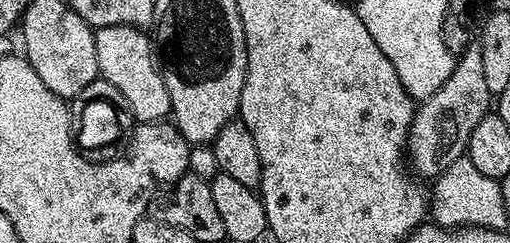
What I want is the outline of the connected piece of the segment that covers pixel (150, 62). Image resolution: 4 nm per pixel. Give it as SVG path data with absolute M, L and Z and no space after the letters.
M111 25L95 31L95 57L100 78L107 80L127 97L134 120L141 125L157 125L171 112L171 97L161 76L158 56L150 36L138 27Z

